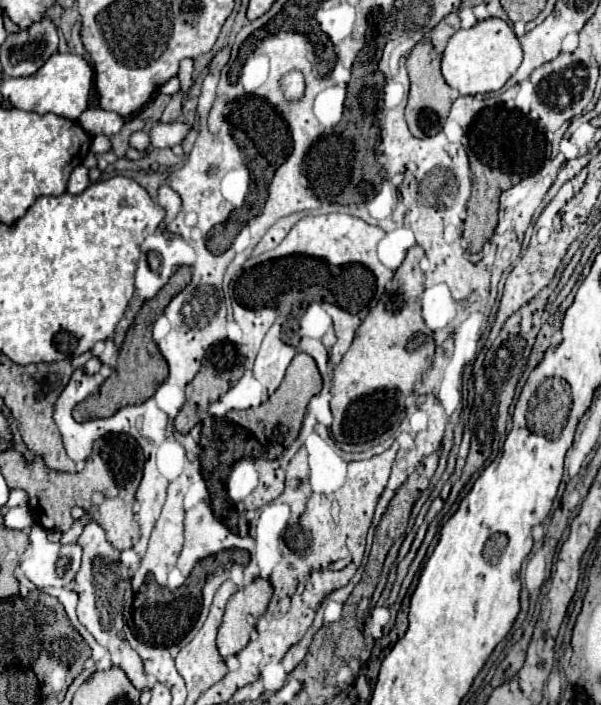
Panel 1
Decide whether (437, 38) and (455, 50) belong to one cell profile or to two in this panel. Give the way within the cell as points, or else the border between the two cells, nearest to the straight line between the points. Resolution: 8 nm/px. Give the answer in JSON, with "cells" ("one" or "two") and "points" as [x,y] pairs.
{"cells":"two","points":[[461,28],[448,41],[441,60],[441,72],[446,83],[452,89],[456,89],[461,96]]}

